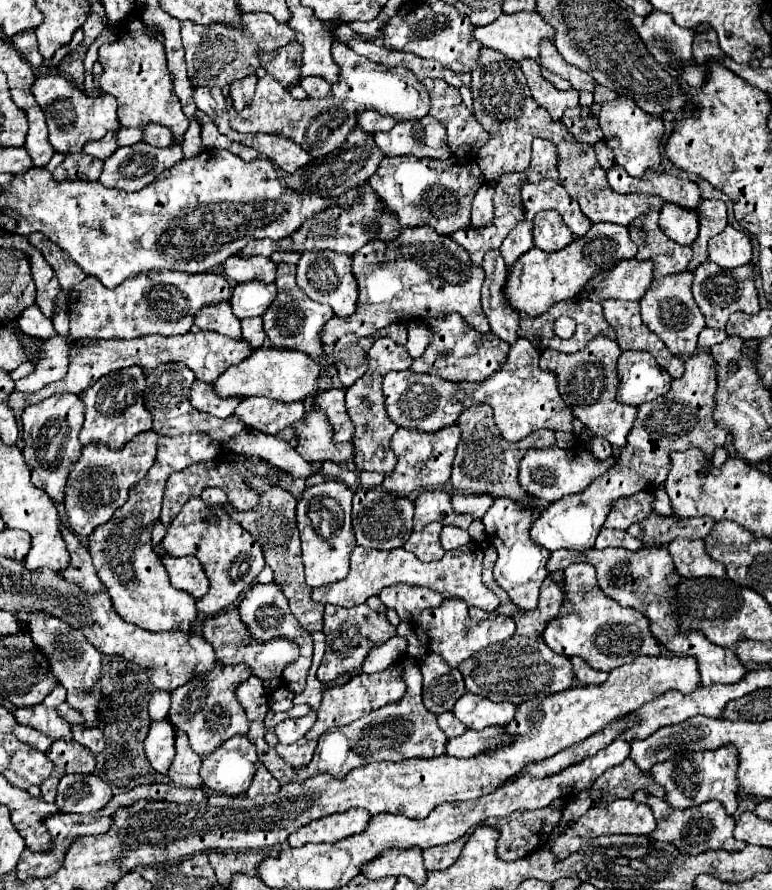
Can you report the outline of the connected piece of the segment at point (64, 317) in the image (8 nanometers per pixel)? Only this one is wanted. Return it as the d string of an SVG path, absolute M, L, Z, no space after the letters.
M60 310L60 312L52 318L52 324L54 324L54 328L56 328L58 334L68 336L68 312L62 312L62 310Z

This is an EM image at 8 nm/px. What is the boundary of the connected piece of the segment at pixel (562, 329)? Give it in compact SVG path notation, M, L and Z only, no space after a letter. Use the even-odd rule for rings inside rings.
M558 318L554 322L554 334L560 338L570 338L574 334L574 330L576 330L576 326L574 326L574 322L570 322L570 318Z

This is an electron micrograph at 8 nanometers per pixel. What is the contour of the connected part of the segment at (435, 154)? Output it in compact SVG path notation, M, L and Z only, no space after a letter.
M432 116L398 122L388 132L376 132L374 140L386 156L414 156L448 160L452 156L446 142L446 128Z

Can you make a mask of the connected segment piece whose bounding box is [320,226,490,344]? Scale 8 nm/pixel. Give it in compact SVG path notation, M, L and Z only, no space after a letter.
M428 226L406 228L396 242L388 246L380 240L370 240L352 256L352 272L360 292L356 314L348 318L334 316L328 320L320 332L322 344L334 344L344 334L374 336L402 314L426 320L440 318L444 312L458 312L474 330L482 334L490 332L488 318L480 304L484 270L474 266L468 252L450 236L442 236Z

